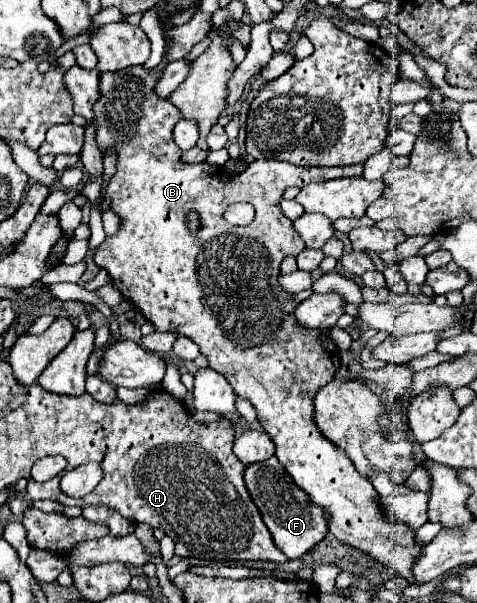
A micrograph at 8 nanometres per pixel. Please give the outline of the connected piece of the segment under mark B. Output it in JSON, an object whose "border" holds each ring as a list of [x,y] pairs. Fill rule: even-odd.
{"border":[[[163,59],[163,61],[161,61],[157,67],[153,67],[153,69],[147,69],[145,65],[133,65],[133,67],[119,69],[119,71],[115,71],[115,73],[101,73],[101,77],[99,77],[99,79],[101,79],[101,83],[99,83],[101,97],[99,97],[99,99],[95,101],[95,105],[93,105],[95,141],[97,141],[97,145],[99,145],[99,149],[101,149],[103,153],[105,153],[107,149],[115,149],[115,153],[117,153],[117,171],[115,171],[115,175],[109,179],[109,185],[107,185],[107,189],[105,189],[105,199],[111,201],[109,207],[111,207],[111,211],[115,211],[115,213],[121,217],[123,225],[121,225],[121,229],[119,229],[117,235],[107,237],[107,239],[99,245],[99,249],[95,251],[93,261],[95,261],[101,269],[105,269],[105,271],[111,275],[111,281],[113,281],[113,285],[121,291],[121,295],[123,295],[125,299],[133,301],[133,303],[137,305],[137,309],[147,317],[147,321],[151,321],[151,323],[155,325],[155,329],[159,329],[159,331],[169,331],[169,329],[171,329],[171,331],[179,331],[179,335],[185,335],[185,337],[193,339],[193,341],[199,345],[201,355],[207,357],[209,367],[215,369],[215,371],[219,371],[219,373],[231,383],[231,387],[233,387],[233,391],[235,391],[237,395],[247,397],[247,399],[253,403],[253,407],[257,409],[257,419],[259,419],[259,423],[263,425],[263,429],[269,433],[271,441],[273,441],[275,447],[277,447],[277,453],[275,453],[275,455],[277,455],[277,459],[281,461],[281,465],[289,471],[289,475],[291,475],[291,479],[295,481],[295,485],[299,485],[299,487],[309,495],[309,499],[311,499],[315,505],[323,507],[323,511],[325,511],[325,515],[327,515],[327,527],[329,527],[329,533],[335,535],[335,539],[339,539],[341,543],[347,543],[347,545],[351,545],[351,547],[355,547],[355,549],[367,553],[367,555],[373,557],[375,561],[379,561],[379,563],[383,563],[383,565],[395,569],[395,571],[397,571],[401,577],[405,577],[409,583],[415,583],[415,581],[411,579],[411,563],[415,561],[415,555],[419,555],[419,545],[417,545],[415,539],[413,539],[413,537],[415,537],[413,531],[409,531],[407,527],[403,527],[403,523],[387,523],[387,519],[383,519],[383,515],[379,515],[379,507],[375,507],[375,495],[377,495],[377,493],[375,493],[373,485],[369,483],[369,479],[363,477],[363,475],[359,475],[359,473],[355,471],[351,459],[345,455],[343,449],[339,449],[339,447],[335,447],[335,443],[327,443],[327,439],[323,439],[323,433],[319,431],[319,427],[317,427],[317,423],[315,423],[315,419],[313,419],[313,417],[315,417],[313,399],[315,399],[319,387],[323,387],[327,381],[333,381],[337,369],[341,367],[341,357],[339,357],[339,353],[337,353],[337,347],[335,347],[333,341],[329,339],[329,331],[303,331],[303,329],[295,323],[295,315],[293,315],[295,305],[293,305],[293,299],[291,299],[291,295],[289,295],[287,291],[281,289],[281,285],[279,285],[279,281],[277,281],[281,261],[283,261],[285,257],[289,257],[289,255],[297,257],[299,251],[305,249],[305,243],[303,243],[301,235],[295,231],[293,223],[291,223],[291,221],[281,213],[281,209],[279,209],[279,201],[281,201],[285,189],[291,187],[291,185],[305,187],[305,185],[315,183],[315,181],[329,181],[329,179],[337,179],[337,177],[359,177],[359,175],[363,175],[363,165],[325,167],[325,169],[323,169],[323,167],[295,167],[295,165],[291,165],[291,163],[281,163],[281,161],[253,161],[243,173],[239,173],[239,175],[235,173],[235,175],[233,175],[233,173],[227,173],[225,167],[209,165],[207,162],[197,164],[183,163],[183,161],[181,161],[181,151],[179,151],[179,147],[173,143],[173,127],[175,127],[175,123],[183,117],[183,113],[171,103],[169,97],[159,97],[157,91],[155,91],[157,81],[161,79],[161,71],[163,71],[167,65],[169,65],[169,61]],[[237,201],[247,201],[247,203],[253,203],[253,207],[255,207],[255,213],[257,213],[257,215],[255,215],[253,223],[247,225],[247,227],[235,227],[235,225],[225,223],[225,219],[223,219],[223,211],[225,211],[225,207],[229,207],[231,203],[237,203]],[[189,211],[197,211],[197,213],[201,215],[201,229],[195,231],[195,233],[191,233],[191,231],[185,227],[185,219],[187,219],[187,213],[189,213]]]}

